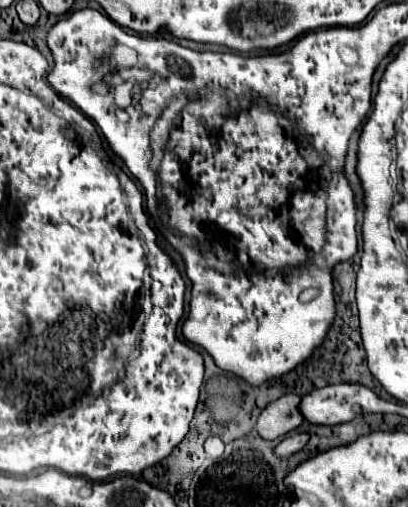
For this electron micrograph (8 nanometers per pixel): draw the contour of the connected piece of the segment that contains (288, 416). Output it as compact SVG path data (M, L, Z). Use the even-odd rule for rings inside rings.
M283 395L277 401L269 403L257 419L259 437L279 439L279 437L287 435L289 431L297 429L303 423L301 413L297 411L299 401L301 399L297 395Z

